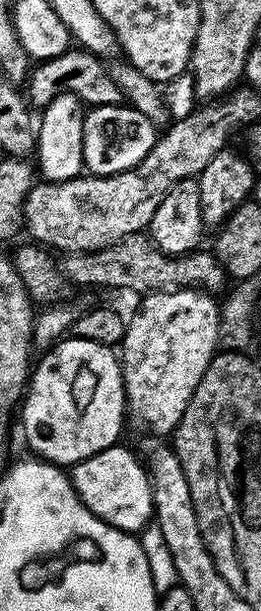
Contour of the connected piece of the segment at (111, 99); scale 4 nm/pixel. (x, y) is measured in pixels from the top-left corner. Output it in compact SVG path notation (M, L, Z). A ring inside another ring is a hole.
M70 48L62 56L45 58L39 64L31 67L26 79L26 98L33 107L43 108L59 94L73 94L89 107L119 106L122 102L121 92L114 80L103 57L91 54L83 48Z

